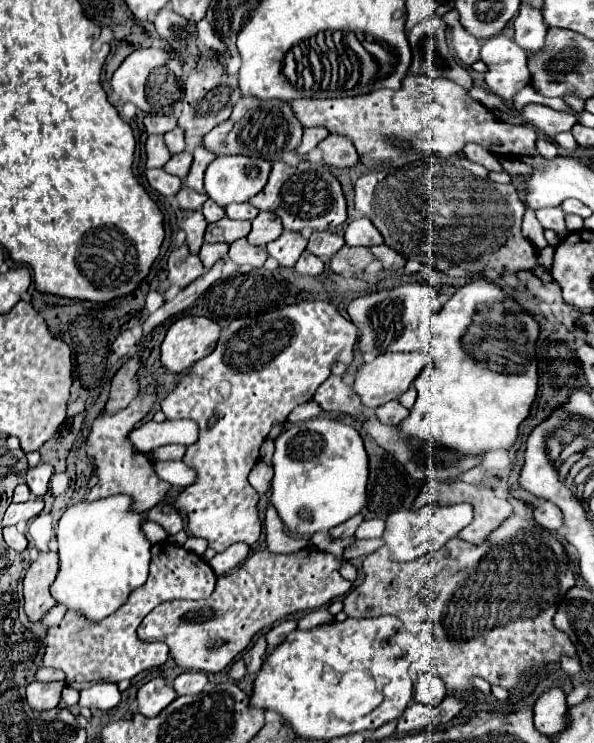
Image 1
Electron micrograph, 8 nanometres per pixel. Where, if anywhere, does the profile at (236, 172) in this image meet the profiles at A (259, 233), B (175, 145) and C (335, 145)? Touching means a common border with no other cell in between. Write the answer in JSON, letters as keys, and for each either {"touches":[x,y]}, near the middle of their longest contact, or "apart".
{"A":"apart","B":"apart","C":"apart"}

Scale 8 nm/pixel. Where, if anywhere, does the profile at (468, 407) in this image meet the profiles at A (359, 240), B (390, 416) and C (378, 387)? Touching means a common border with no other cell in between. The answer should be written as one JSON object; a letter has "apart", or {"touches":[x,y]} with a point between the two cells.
{"A":"apart","B":{"touches":[404,417]},"C":{"touches":[422,369]}}

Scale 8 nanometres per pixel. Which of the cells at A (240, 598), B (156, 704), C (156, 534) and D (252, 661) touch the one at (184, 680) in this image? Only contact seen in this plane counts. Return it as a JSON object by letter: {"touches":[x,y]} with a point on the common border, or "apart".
{"A":{"touches":[197,671]},"B":{"touches":[174,690]},"C":"apart","D":"apart"}

